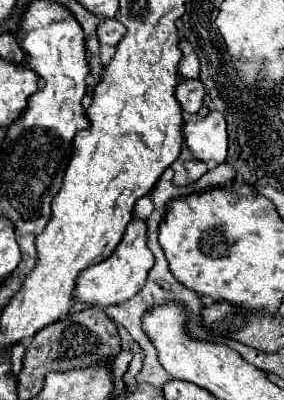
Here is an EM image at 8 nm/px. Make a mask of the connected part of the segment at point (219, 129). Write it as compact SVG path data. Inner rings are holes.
M220 112L202 114L198 120L184 124L184 138L196 160L204 160L210 166L226 160L228 136L226 118Z

